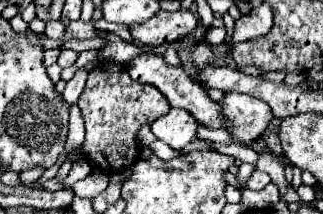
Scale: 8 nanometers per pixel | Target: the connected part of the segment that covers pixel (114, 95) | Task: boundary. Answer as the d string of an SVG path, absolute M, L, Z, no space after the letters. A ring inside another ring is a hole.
M101 61L93 71L89 71L85 89L79 97L79 109L85 121L85 143L81 149L85 151L87 159L93 163L93 167L121 171L133 165L139 157L139 127L169 113L171 105L157 87L133 81L125 65Z

